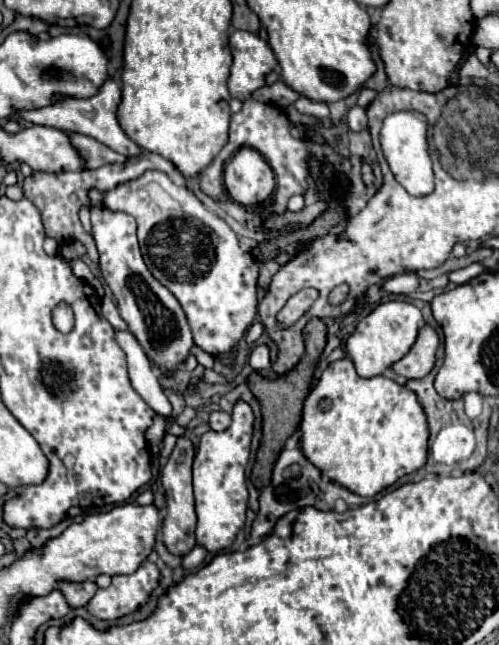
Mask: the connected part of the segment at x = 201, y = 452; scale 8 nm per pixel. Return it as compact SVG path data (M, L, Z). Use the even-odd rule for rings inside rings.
M237 402L233 408L233 422L225 432L205 432L201 436L195 460L193 460L193 490L197 508L197 544L203 544L209 552L229 548L237 532L245 524L247 512L247 486L245 464L249 460L249 444L253 434L253 412L249 404Z

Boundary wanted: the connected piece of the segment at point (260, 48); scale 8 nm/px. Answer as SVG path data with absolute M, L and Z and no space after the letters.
M235 30L229 38L233 66L229 76L229 92L237 100L245 100L253 90L265 86L265 76L277 66L273 50L257 34Z

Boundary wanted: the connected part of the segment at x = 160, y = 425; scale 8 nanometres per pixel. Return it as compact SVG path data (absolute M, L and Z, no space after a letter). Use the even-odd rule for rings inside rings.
M157 414L155 416L155 422L151 424L151 428L147 430L147 440L149 440L149 444L151 444L151 452L157 456L157 452L159 452L159 442L161 442L161 438L165 436L165 424L167 424L167 420L161 416L161 414Z

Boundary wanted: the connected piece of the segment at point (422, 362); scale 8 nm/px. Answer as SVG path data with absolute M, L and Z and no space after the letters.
M425 324L419 330L419 336L411 350L399 362L393 364L393 370L405 378L425 378L433 370L437 348L439 336L429 324Z

